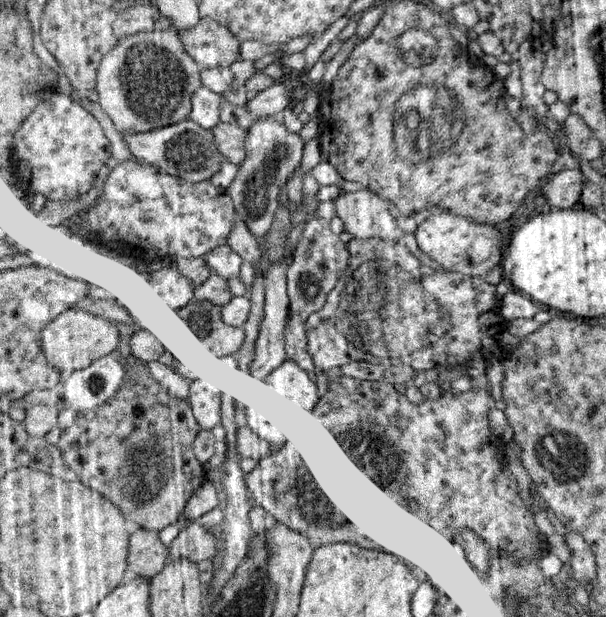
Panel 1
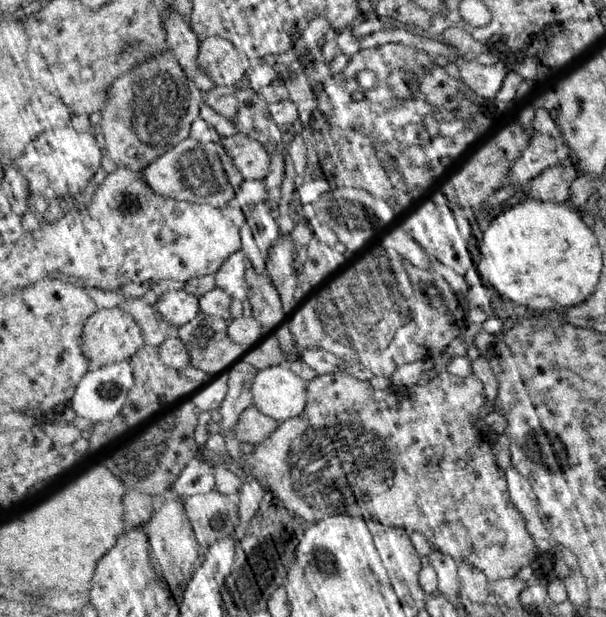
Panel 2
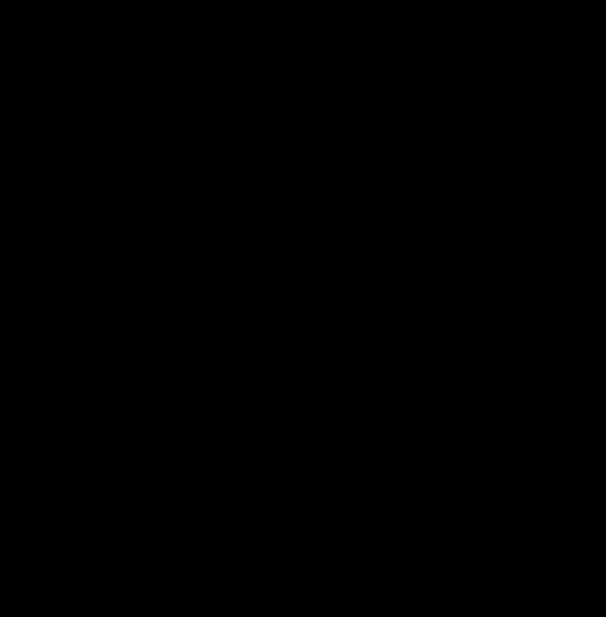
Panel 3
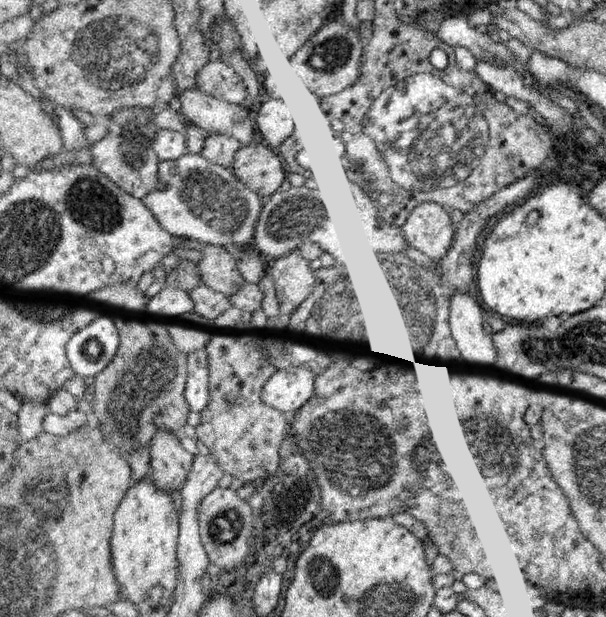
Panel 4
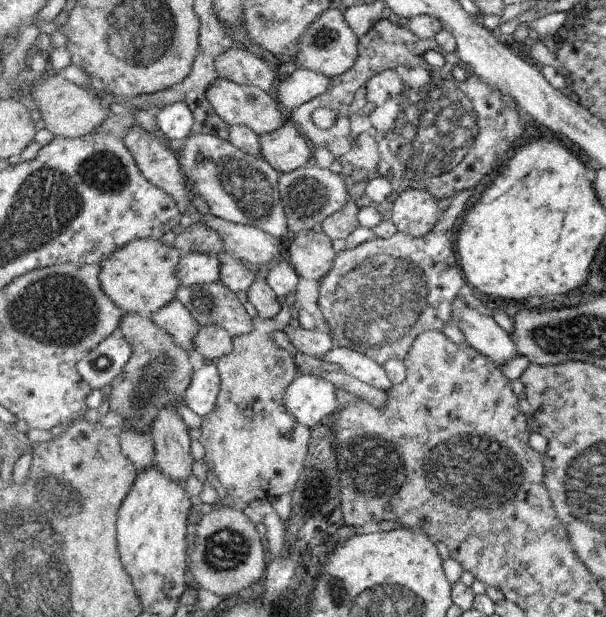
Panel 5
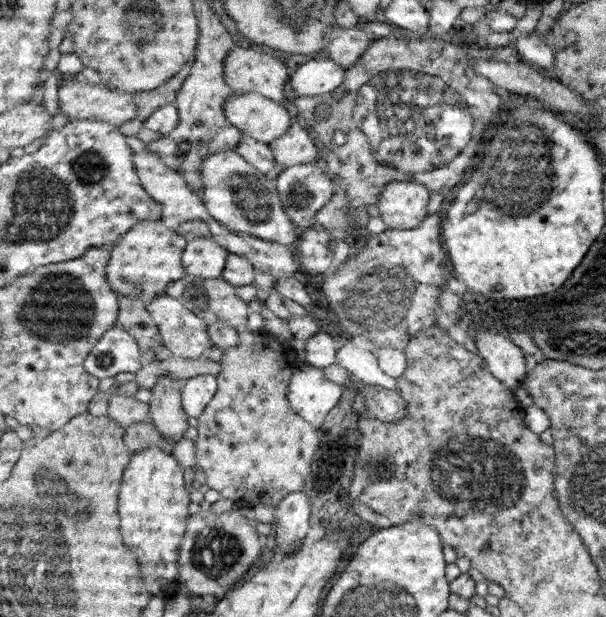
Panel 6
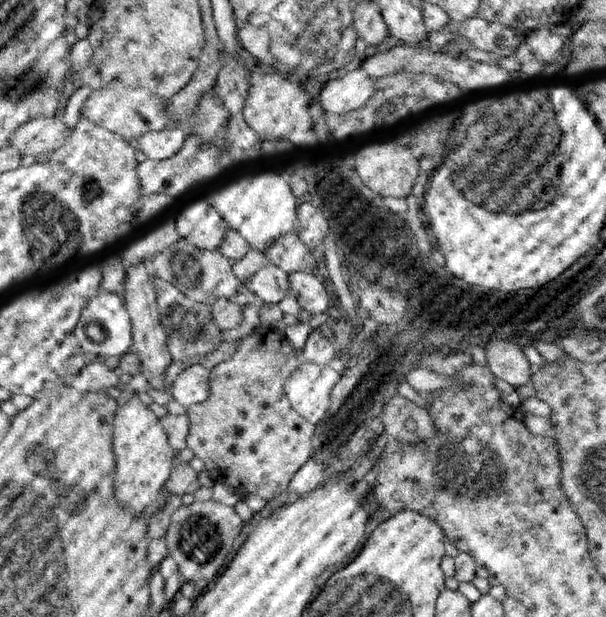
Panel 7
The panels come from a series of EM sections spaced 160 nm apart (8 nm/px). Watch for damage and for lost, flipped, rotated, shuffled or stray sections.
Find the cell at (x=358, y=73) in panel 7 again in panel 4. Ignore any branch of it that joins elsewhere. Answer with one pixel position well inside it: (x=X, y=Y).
(x=276, y=120)

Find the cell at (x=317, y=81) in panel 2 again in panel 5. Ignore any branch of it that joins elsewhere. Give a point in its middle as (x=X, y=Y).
(x=330, y=47)

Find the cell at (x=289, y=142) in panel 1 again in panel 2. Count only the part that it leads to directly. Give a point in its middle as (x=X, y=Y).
(x=261, y=230)

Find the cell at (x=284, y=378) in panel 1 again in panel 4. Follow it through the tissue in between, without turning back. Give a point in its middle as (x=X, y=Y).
(x=289, y=390)

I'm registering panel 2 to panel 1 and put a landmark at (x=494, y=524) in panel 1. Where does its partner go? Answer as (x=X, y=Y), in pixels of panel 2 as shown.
(x=479, y=526)

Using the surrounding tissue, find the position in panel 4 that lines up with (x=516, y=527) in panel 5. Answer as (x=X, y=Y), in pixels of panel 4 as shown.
(x=528, y=507)

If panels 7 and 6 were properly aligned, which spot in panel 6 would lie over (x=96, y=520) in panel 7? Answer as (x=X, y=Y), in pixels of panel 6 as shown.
(x=102, y=534)

